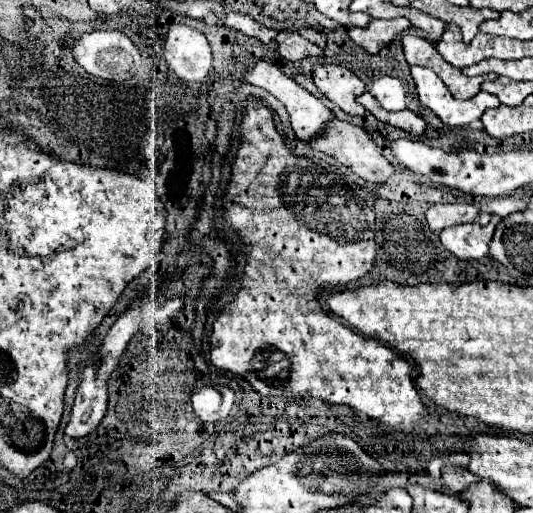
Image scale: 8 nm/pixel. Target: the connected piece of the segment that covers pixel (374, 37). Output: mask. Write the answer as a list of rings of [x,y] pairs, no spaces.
[[[371,19],[371,23],[363,29],[353,27],[349,29],[349,37],[361,45],[365,51],[369,53],[379,53],[383,47],[387,47],[391,43],[391,39],[399,33],[403,33],[411,23],[407,19],[389,19],[389,21],[381,21],[381,19]]]

